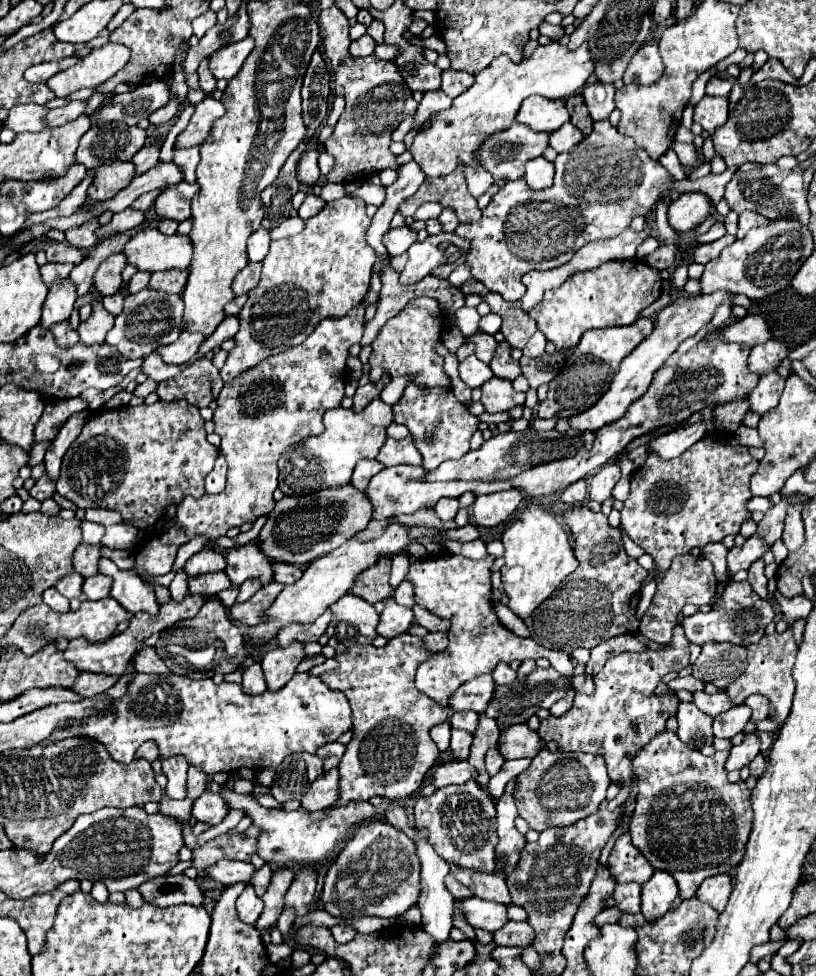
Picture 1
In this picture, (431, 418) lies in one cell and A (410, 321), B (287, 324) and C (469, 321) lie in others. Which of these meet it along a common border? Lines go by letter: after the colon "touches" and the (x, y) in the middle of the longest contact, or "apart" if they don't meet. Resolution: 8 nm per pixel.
A: touches (428, 389)
B: apart
C: apart

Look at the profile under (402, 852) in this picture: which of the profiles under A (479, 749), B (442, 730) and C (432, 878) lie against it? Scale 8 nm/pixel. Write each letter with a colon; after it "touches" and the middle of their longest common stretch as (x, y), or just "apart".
A: apart
B: apart
C: touches (420, 872)

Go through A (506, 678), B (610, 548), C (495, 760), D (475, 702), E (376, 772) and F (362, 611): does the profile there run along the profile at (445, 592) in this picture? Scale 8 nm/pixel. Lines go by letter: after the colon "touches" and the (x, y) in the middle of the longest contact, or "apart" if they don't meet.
A: touches (498, 664)
B: touches (548, 648)
C: apart
D: touches (466, 682)
E: touches (424, 692)
F: apart

